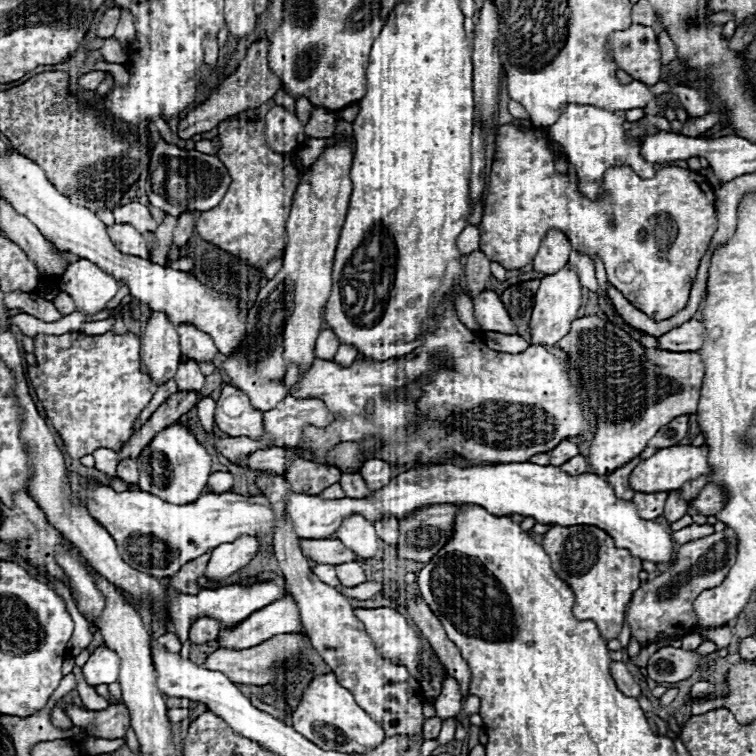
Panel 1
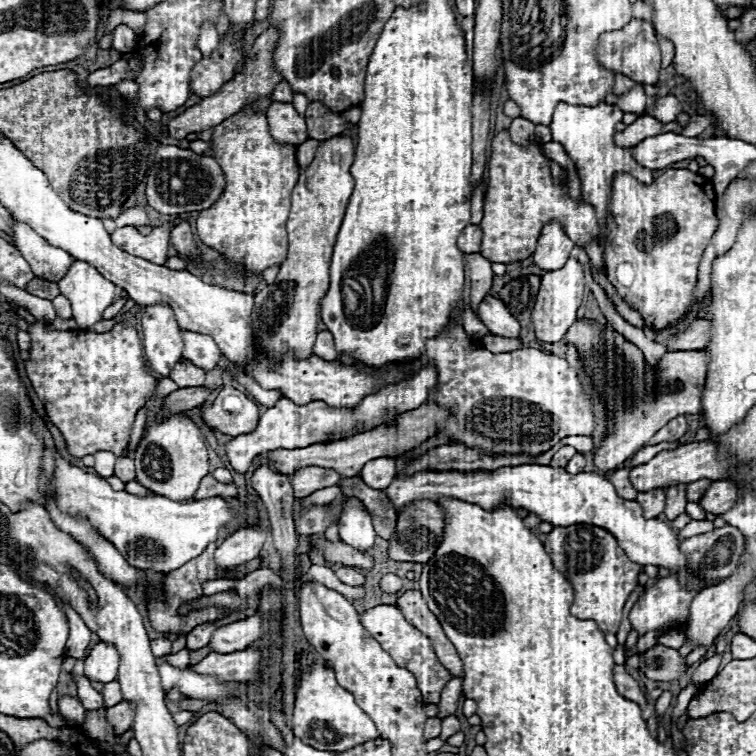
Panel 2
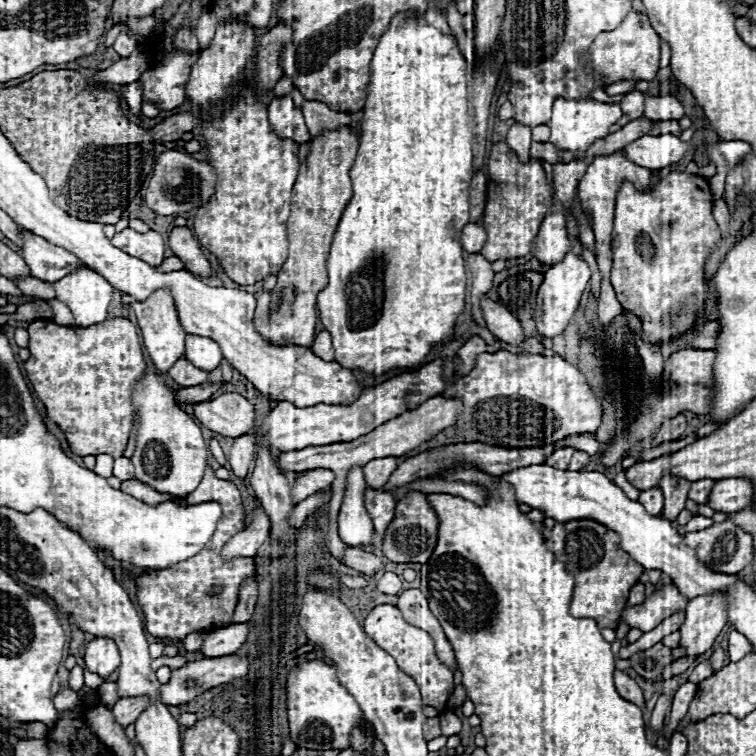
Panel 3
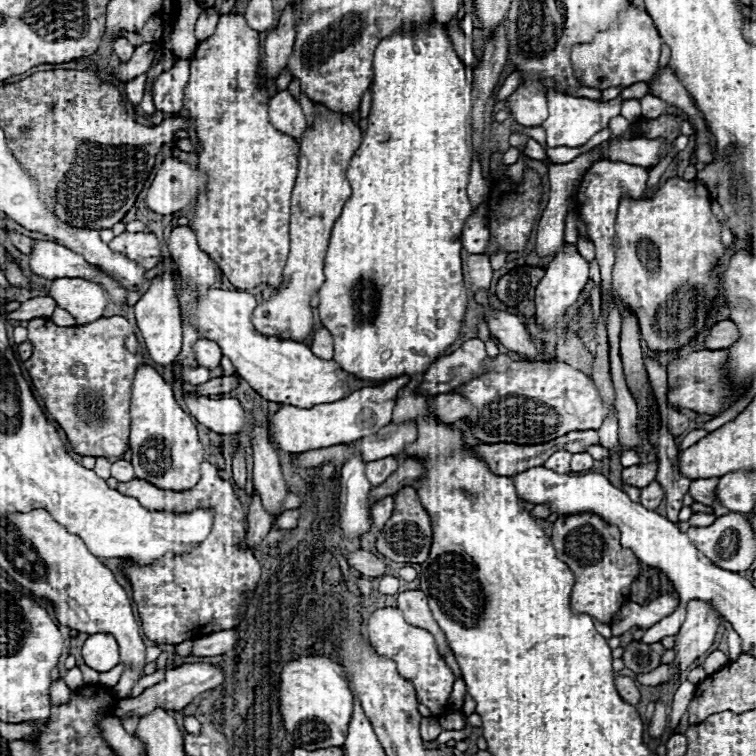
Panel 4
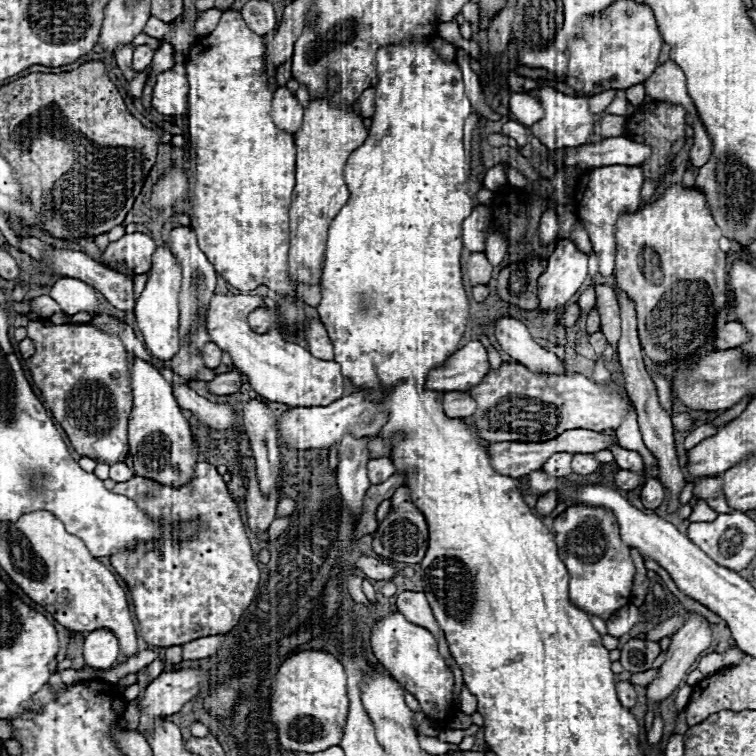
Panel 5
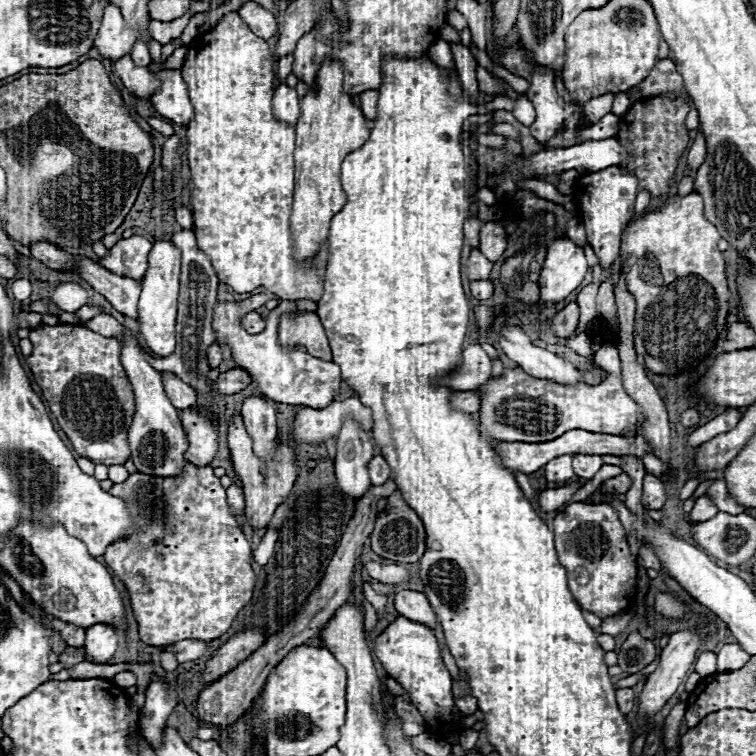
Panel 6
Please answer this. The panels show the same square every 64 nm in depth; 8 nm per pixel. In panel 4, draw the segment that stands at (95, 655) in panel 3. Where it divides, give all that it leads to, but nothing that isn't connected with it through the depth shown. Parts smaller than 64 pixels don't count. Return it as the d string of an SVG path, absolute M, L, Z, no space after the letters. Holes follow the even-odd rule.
M92 634L82 648L82 658L84 662L96 670L96 672L108 672L118 660L118 644L110 634Z

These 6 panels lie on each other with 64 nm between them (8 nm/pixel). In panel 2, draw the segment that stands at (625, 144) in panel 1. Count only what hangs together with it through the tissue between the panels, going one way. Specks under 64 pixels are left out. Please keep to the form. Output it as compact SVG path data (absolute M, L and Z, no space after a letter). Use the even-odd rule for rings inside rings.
M560 102L554 110L554 118L550 124L552 130L552 140L560 142L568 156L574 160L580 182L582 182L582 200L592 204L596 208L596 214L600 222L608 218L608 202L610 202L610 182L612 174L624 170L630 172L638 182L652 182L652 170L640 166L632 158L632 148L622 148L614 144L614 134L616 124L622 122L624 112L616 106L610 104L600 104L600 106L574 106L574 104L564 104Z

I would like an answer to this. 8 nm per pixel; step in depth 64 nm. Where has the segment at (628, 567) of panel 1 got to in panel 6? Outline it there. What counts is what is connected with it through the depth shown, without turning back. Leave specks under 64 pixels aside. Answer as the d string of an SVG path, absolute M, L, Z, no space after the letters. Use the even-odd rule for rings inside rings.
M574 502L554 518L554 534L556 534L556 550L560 564L568 572L574 572L576 568L586 568L590 574L590 580L586 584L568 580L574 600L584 610L600 618L608 618L630 606L638 570L624 536L624 528L612 506Z

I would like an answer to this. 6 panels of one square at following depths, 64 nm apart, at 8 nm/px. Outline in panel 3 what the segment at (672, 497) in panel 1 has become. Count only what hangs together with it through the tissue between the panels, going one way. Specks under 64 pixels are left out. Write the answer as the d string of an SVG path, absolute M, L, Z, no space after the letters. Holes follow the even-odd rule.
M664 476L660 480L660 488L664 492L664 518L668 520L676 520L676 516L684 510L686 504L686 496L690 490L690 482L684 482L682 478L672 478L672 476Z

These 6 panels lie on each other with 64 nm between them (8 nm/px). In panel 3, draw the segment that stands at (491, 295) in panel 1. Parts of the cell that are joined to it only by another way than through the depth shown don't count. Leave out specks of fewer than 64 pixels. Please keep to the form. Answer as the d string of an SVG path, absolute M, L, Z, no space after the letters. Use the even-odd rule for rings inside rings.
M486 296L486 300L480 302L480 306L482 306L482 316L486 320L486 326L496 338L500 338L506 344L514 344L514 346L524 342L524 332L522 332L520 320L516 316L512 316L506 310L506 306L490 300L488 296Z

